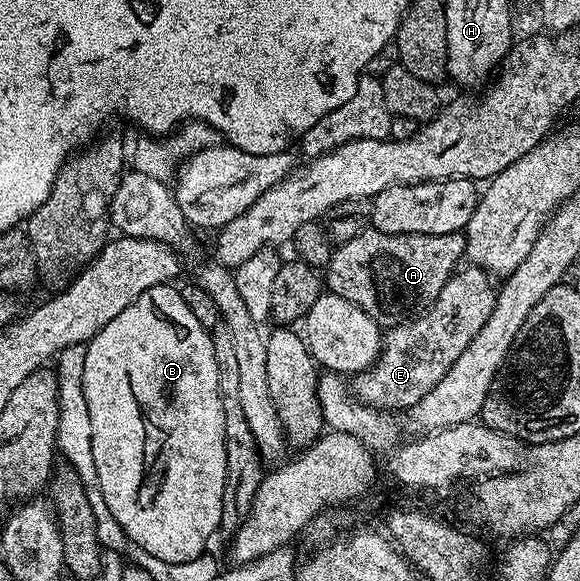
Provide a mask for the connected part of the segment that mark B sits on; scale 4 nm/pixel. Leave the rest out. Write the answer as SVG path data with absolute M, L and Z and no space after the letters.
M167 284L156 285L147 291L143 291L129 307L123 311L119 311L119 315L115 315L115 319L111 319L111 321L107 323L107 327L103 327L87 342L86 359L83 363L83 395L87 395L87 412L91 415L91 452L95 455L97 488L100 489L103 495L103 503L107 503L107 511L111 511L111 515L115 515L119 527L123 527L123 531L129 536L129 540L132 541L133 544L143 547L143 551L155 555L155 559L163 559L167 563L187 563L191 559L195 559L199 554L206 552L206 550L210 548L209 540L212 539L213 532L218 532L218 530L221 529L221 516L223 515L223 507L225 506L225 487L229 479L227 475L227 459L225 458L225 454L227 453L227 447L225 446L225 412L223 411L223 399L219 391L219 371L215 363L213 338L210 330L204 329L199 323L199 319L195 319L195 315L191 315L191 307L187 307L187 303L183 303L180 288L174 287L172 284Z

